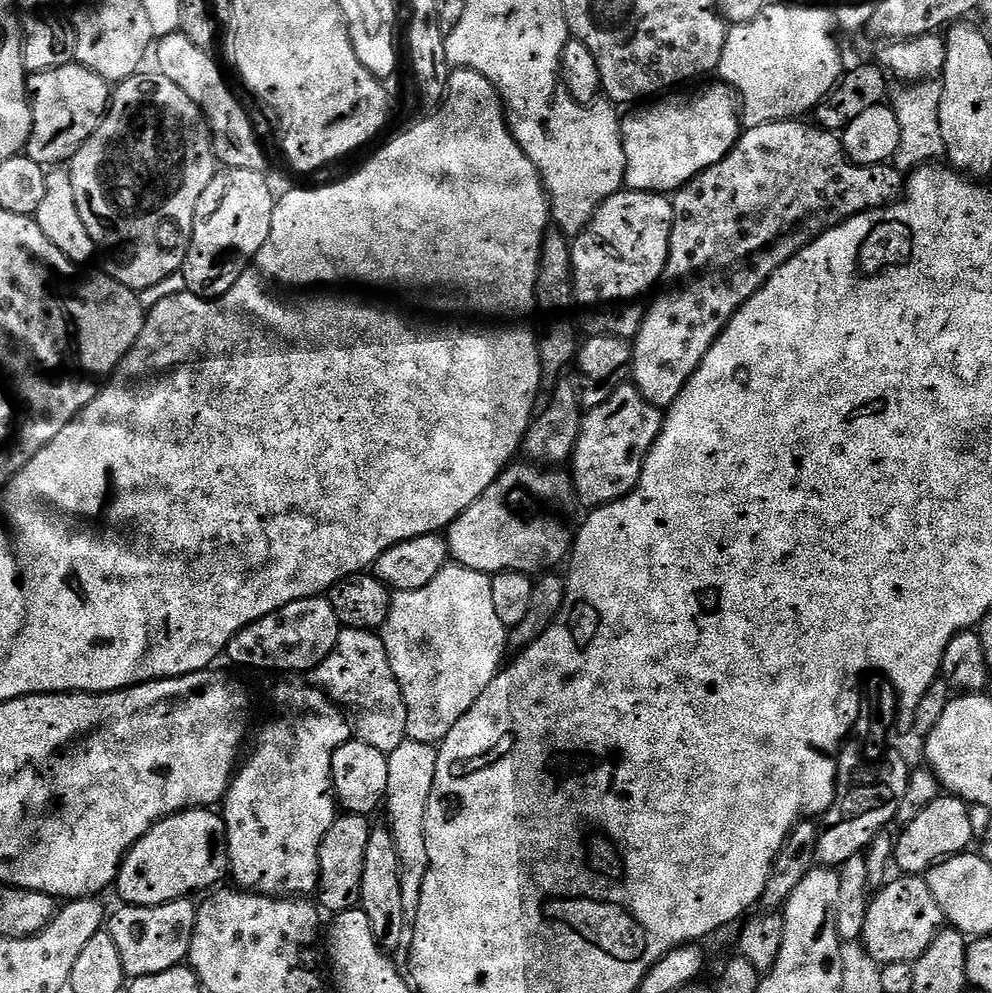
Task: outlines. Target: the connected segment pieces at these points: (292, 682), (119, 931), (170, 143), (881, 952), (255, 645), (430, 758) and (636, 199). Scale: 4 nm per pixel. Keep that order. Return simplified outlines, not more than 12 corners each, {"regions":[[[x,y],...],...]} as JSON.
{"regions":[[[311,682],[272,717],[222,801],[235,887],[304,898],[353,739]],[[197,905],[120,906],[106,930],[125,977],[187,961]],[[158,70],[115,85],[70,161],[106,271],[183,269],[218,171],[204,113]],[[927,879],[869,899],[862,947],[881,966],[919,960],[946,924]],[[323,595],[290,602],[238,630],[240,668],[305,674],[342,629]],[[406,739],[388,757],[387,827],[405,919],[431,867],[425,846],[437,747]],[[621,190],[571,241],[576,304],[635,337],[664,279],[667,195]]]}

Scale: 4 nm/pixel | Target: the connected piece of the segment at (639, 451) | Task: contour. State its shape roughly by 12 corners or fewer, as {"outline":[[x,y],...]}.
{"outline":[[625,382],[580,422],[577,501],[595,510],[636,489],[662,423]]}

